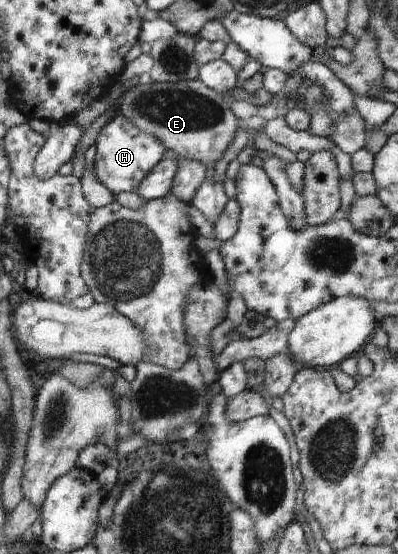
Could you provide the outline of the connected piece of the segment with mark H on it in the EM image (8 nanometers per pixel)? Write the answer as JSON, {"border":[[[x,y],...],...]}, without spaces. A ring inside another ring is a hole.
{"border":[[[120,112],[101,128],[94,144],[94,173],[114,194],[120,191],[135,192],[145,176],[163,159],[165,153],[164,143],[159,138],[144,132]]]}

